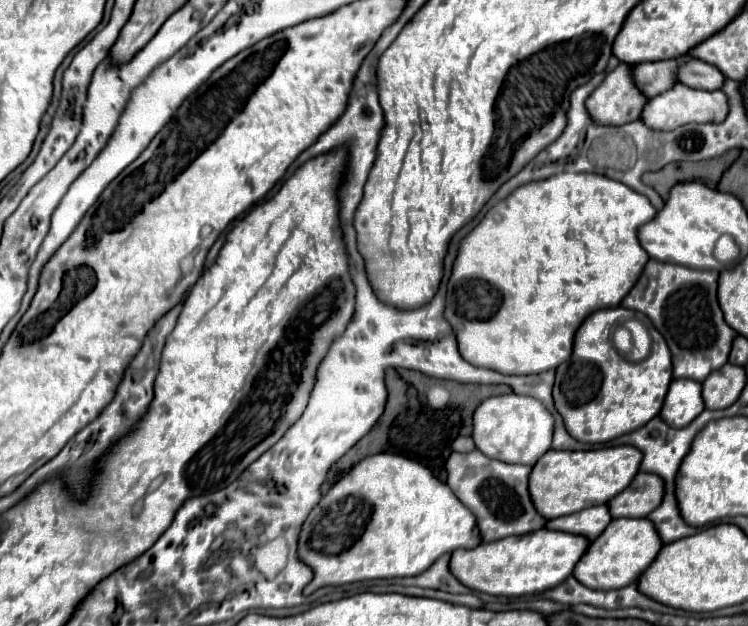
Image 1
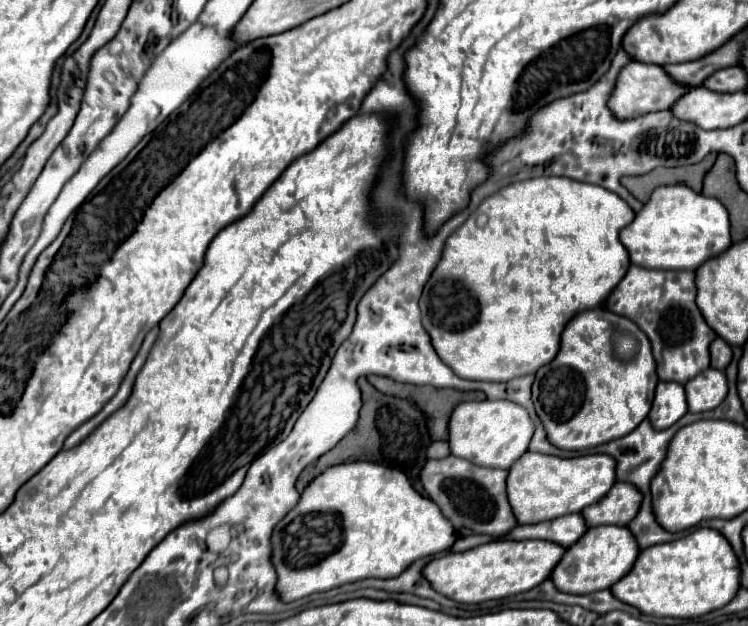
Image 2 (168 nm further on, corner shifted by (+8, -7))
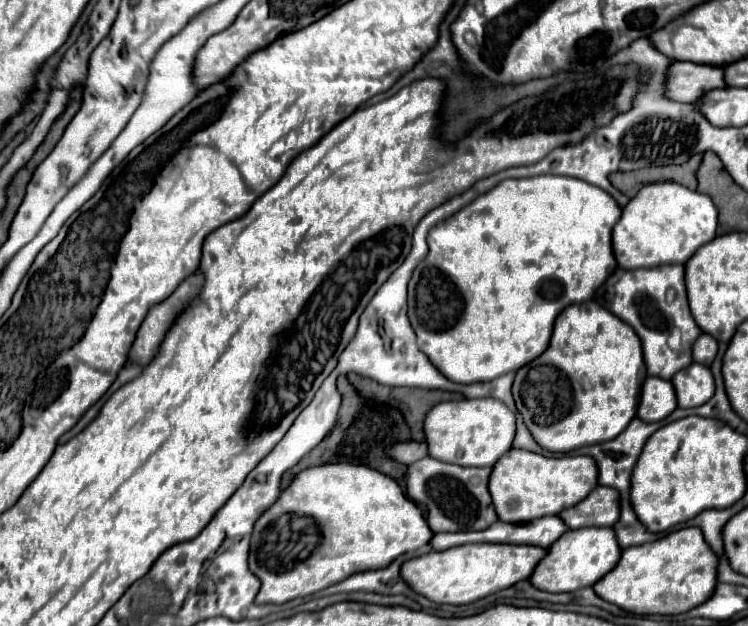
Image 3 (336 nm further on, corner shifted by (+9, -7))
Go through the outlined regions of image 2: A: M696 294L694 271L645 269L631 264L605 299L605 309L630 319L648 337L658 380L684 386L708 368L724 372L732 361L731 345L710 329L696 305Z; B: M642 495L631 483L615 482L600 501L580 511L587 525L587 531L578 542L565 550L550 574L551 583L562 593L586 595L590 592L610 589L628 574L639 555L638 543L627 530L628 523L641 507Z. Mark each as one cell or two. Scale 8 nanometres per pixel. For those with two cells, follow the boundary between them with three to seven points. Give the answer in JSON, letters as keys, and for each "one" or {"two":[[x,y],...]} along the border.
{"A":{"two":[[717,336],[708,347],[710,367]]},"B":{"two":[[626,526],[603,523],[587,528]]}}

